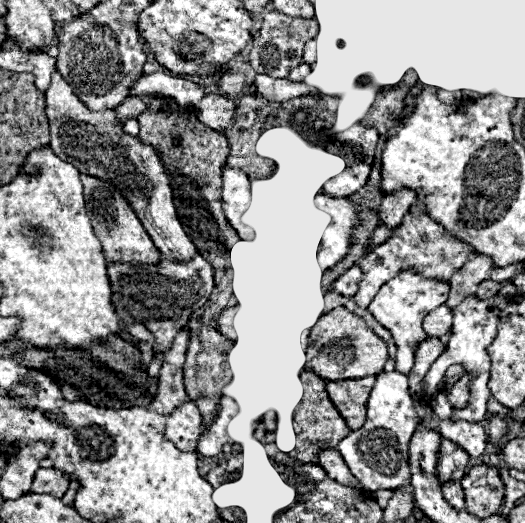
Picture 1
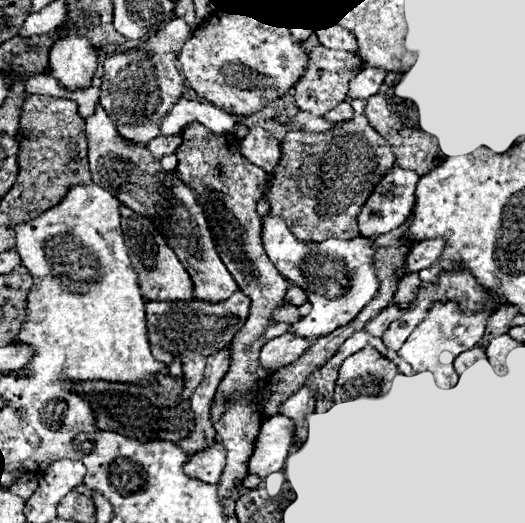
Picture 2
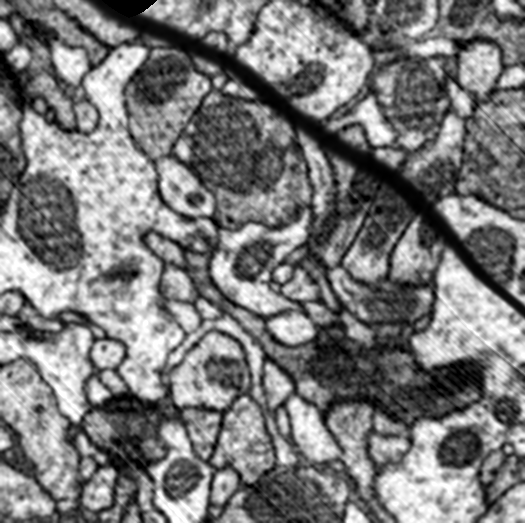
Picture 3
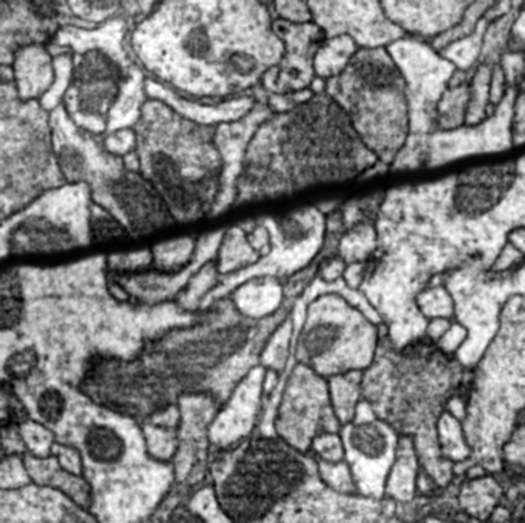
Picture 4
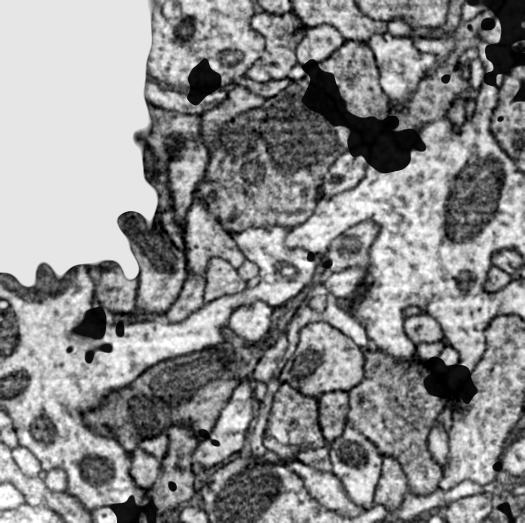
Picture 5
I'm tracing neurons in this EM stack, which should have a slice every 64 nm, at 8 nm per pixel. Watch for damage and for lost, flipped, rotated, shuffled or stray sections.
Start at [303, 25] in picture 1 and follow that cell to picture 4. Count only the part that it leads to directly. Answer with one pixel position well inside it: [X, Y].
[295, 72]

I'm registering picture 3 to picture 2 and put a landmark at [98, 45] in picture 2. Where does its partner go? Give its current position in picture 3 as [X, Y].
[452, 40]

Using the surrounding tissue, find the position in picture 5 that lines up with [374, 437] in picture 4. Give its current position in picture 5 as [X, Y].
[363, 452]

